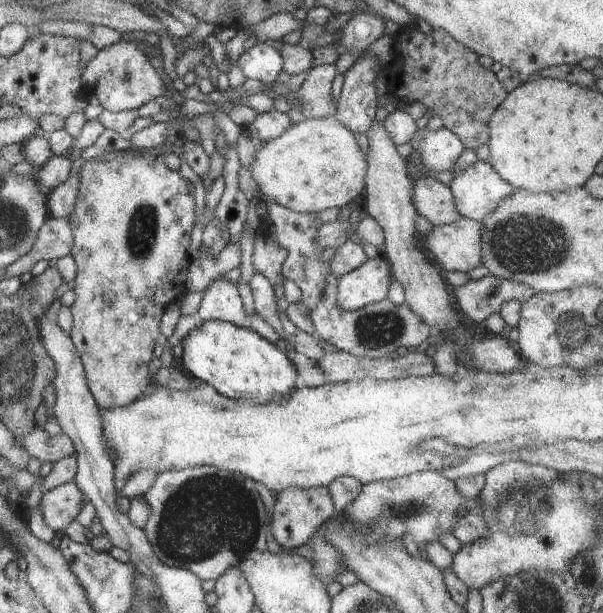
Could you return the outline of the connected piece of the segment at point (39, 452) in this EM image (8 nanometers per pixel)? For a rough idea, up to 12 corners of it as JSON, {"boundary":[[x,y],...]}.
{"boundary":[[35,428],[16,443],[40,462],[75,454],[72,441]]}

